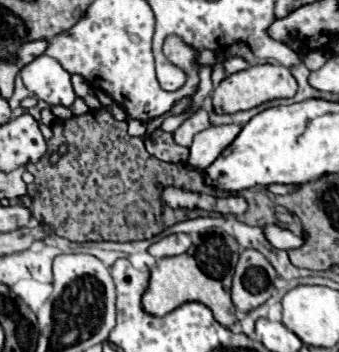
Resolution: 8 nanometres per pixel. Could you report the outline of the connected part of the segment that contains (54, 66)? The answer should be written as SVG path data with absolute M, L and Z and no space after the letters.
M46 54L34 58L34 62L24 66L20 76L24 86L46 104L60 104L70 108L76 100L70 74L66 74L66 70L62 70L62 66L58 66L58 62Z

